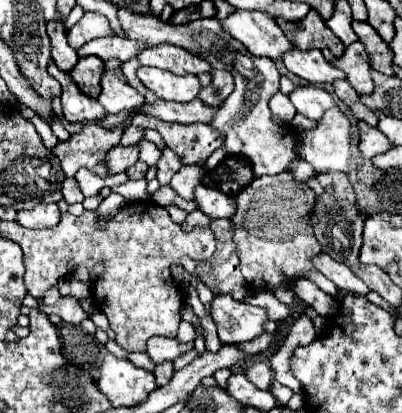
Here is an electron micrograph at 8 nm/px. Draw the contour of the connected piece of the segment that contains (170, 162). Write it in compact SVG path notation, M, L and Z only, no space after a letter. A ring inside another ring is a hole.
M164 147L164 149L162 149L162 155L160 155L158 163L156 163L156 179L160 181L160 185L168 185L170 179L172 179L172 175L174 175L180 167L182 167L182 163L180 163L178 155L176 155L174 151L170 151L170 149Z

